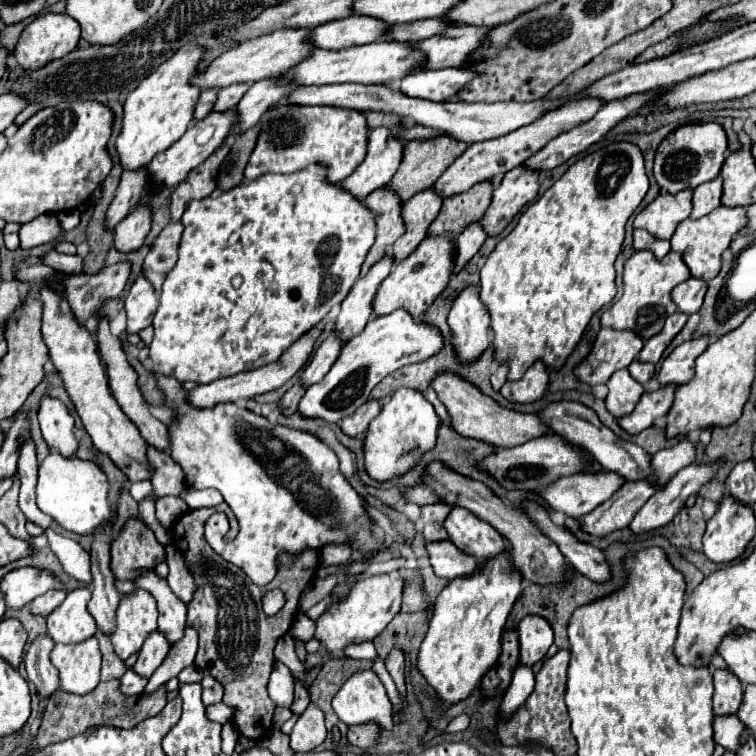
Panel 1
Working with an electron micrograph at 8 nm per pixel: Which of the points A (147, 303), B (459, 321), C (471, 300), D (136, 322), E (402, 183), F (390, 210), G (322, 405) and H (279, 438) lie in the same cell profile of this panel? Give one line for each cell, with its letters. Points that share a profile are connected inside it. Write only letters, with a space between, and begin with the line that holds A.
A D
B C
E
F
G
H

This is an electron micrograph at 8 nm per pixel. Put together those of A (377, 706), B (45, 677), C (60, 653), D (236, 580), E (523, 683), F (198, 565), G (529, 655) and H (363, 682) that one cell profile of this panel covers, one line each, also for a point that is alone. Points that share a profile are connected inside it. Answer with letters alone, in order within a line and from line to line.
A H
B
C
D F
E
G

